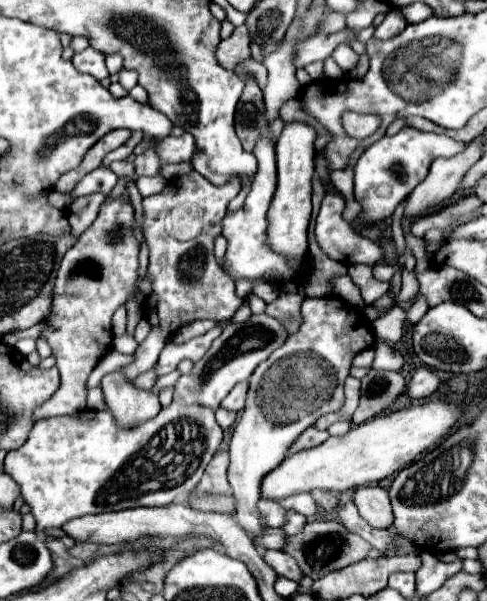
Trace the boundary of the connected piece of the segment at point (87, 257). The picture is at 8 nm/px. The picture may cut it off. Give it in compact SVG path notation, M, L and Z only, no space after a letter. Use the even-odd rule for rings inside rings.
M122 196L118 198L106 198L100 206L98 218L92 222L92 226L86 230L90 236L78 238L78 254L72 260L72 276L82 266L88 264L94 270L94 276L98 280L98 294L68 294L62 298L62 264L56 276L56 288L54 288L54 306L52 316L46 320L48 328L42 332L42 336L52 346L52 352L56 356L56 368L60 370L60 388L56 394L46 400L42 406L36 408L34 420L40 418L52 418L52 416L64 416L74 414L82 408L86 408L86 380L98 360L112 350L112 330L110 320L112 314L124 306L130 298L142 298L142 292L138 288L140 276L138 276L138 240L134 236L134 208L128 200Z

